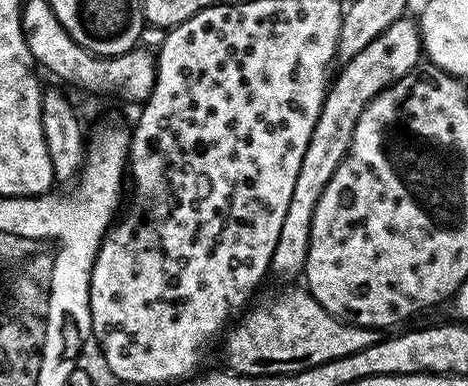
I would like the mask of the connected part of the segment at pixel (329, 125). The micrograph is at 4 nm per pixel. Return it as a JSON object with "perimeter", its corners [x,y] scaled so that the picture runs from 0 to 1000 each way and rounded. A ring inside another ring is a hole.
{"perimeter":[[[872,41],[855,44],[827,80],[818,80],[759,153],[735,161],[729,184],[709,202],[703,233],[694,238],[694,264],[682,288],[682,308],[673,319],[673,339],[665,339],[665,370],[656,370],[656,391],[647,391],[647,425],[639,430],[639,456],[630,461],[630,495],[622,495],[622,528],[613,536],[613,557],[605,557],[605,588],[596,596],[596,630],[588,630],[588,661],[579,661],[575,694],[581,715],[603,718],[618,733],[624,718],[641,720],[652,705],[656,640],[665,609],[665,567],[673,557],[673,526],[682,526],[682,505],[707,474],[707,453],[716,453],[716,433],[733,422],[741,391],[750,381],[750,350],[759,350],[759,319],[767,319],[767,298],[810,246],[853,205],[893,176],[891,155],[902,155],[900,78],[889,52],[874,54]]]}

